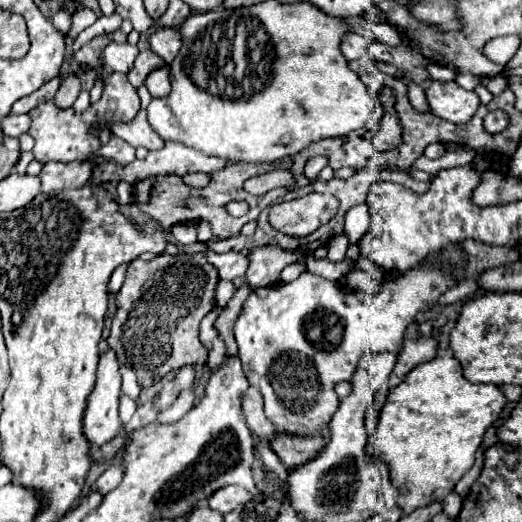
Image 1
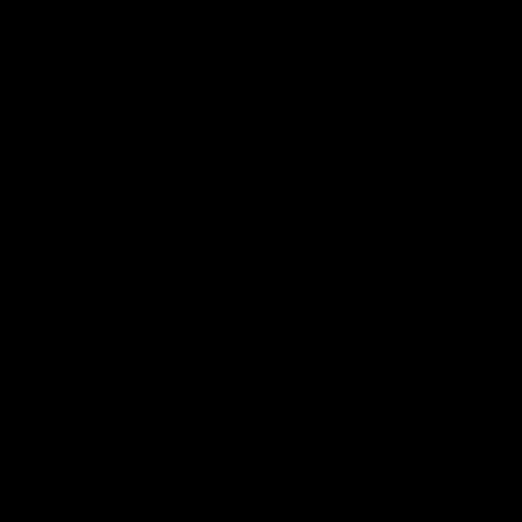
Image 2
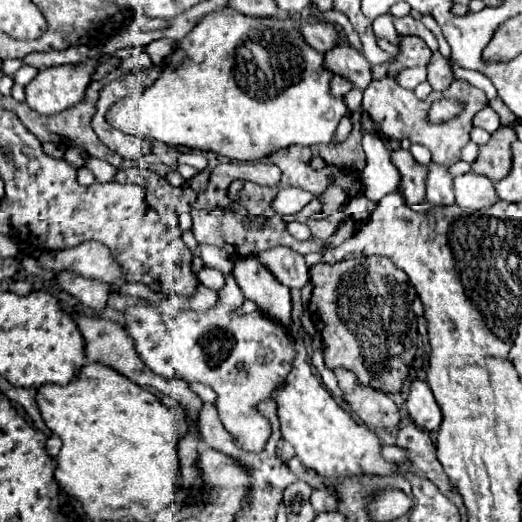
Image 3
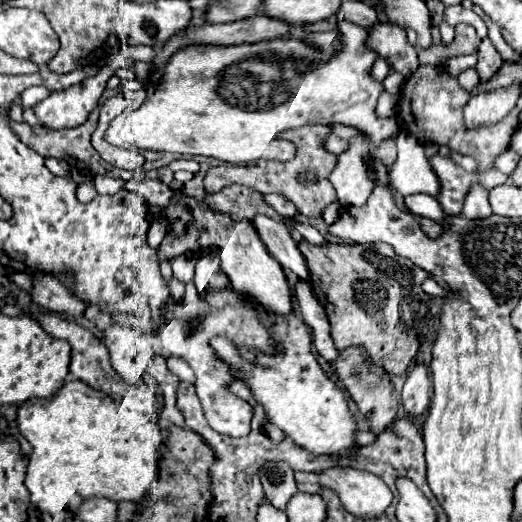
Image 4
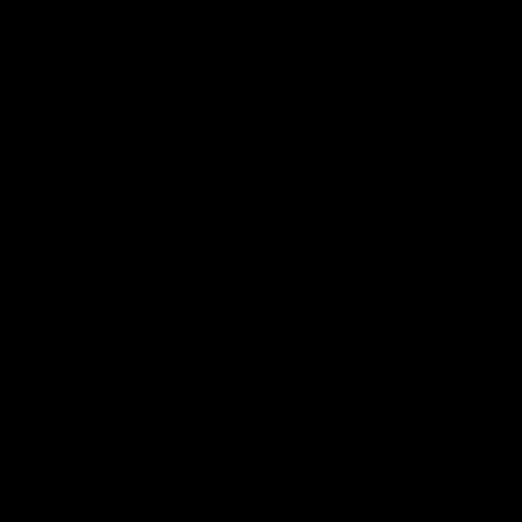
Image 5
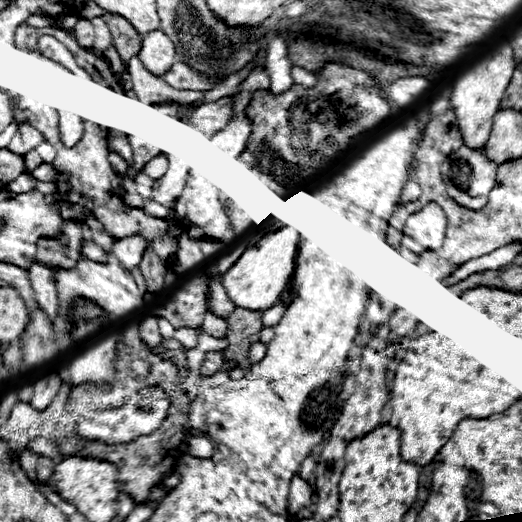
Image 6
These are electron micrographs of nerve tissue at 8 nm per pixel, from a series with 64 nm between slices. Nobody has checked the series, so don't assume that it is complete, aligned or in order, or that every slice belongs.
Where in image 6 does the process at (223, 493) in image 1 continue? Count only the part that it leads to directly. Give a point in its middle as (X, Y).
(480, 84)

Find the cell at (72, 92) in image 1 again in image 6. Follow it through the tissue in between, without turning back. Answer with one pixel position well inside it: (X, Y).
(26, 138)

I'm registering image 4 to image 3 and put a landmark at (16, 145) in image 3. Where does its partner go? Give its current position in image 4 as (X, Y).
(23, 167)

